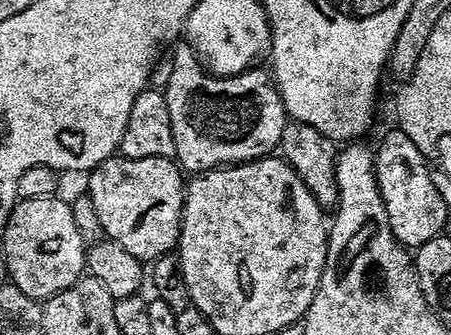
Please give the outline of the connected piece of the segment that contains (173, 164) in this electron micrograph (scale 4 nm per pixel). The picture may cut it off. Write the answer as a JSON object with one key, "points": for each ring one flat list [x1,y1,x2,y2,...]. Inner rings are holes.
{"points":[[112,157,106,159,104,163,98,163,95,170,90,172,88,179,91,180,88,181,85,191,93,201,93,209,97,209,97,221,101,221,106,238,117,241,117,245,129,249,129,253,133,253,133,257,144,261,160,259,162,255,170,255,176,250,179,242,179,229,183,225,185,175,174,158,125,159]]}

